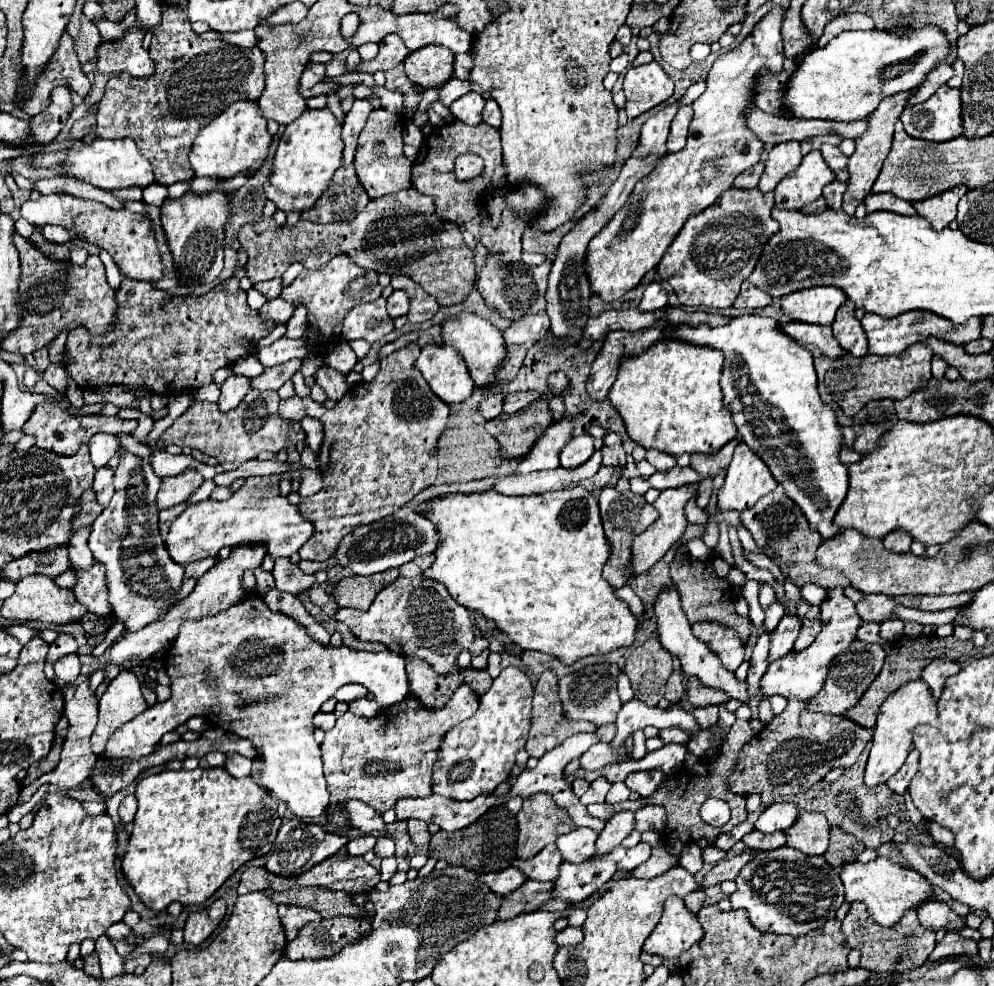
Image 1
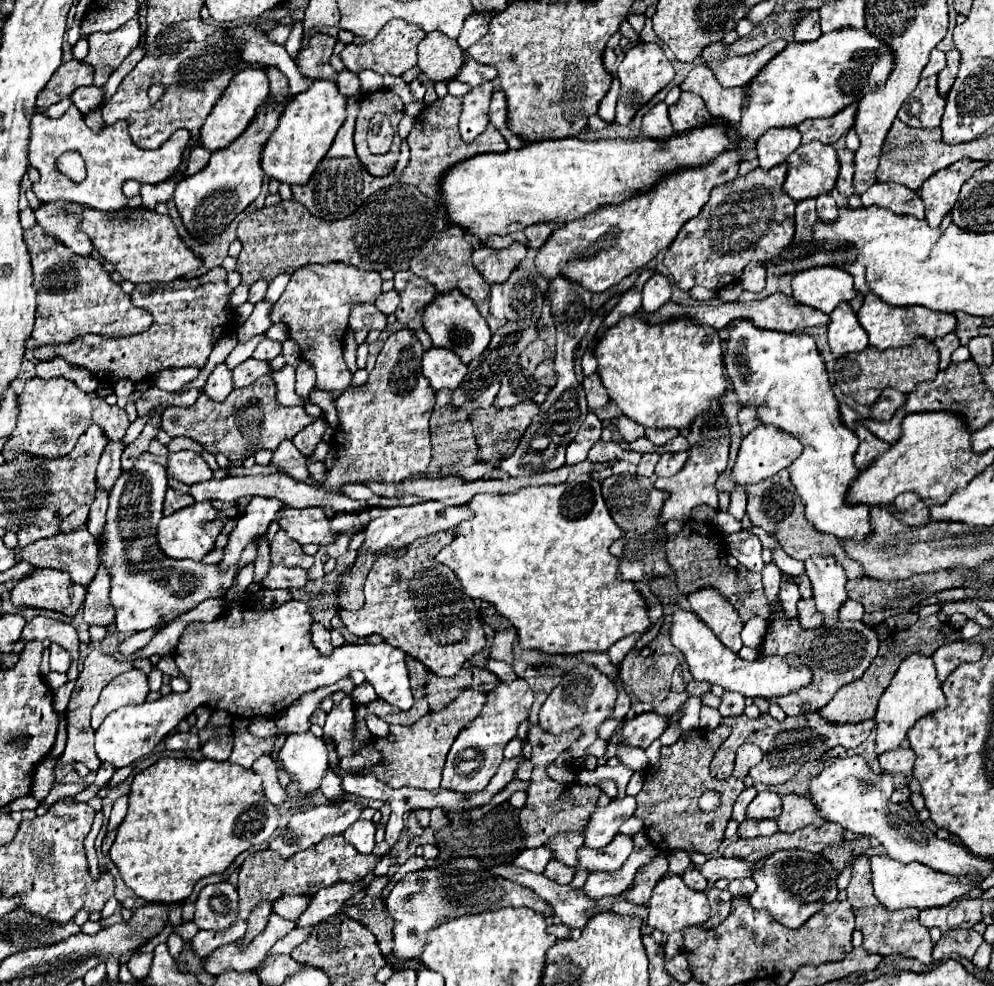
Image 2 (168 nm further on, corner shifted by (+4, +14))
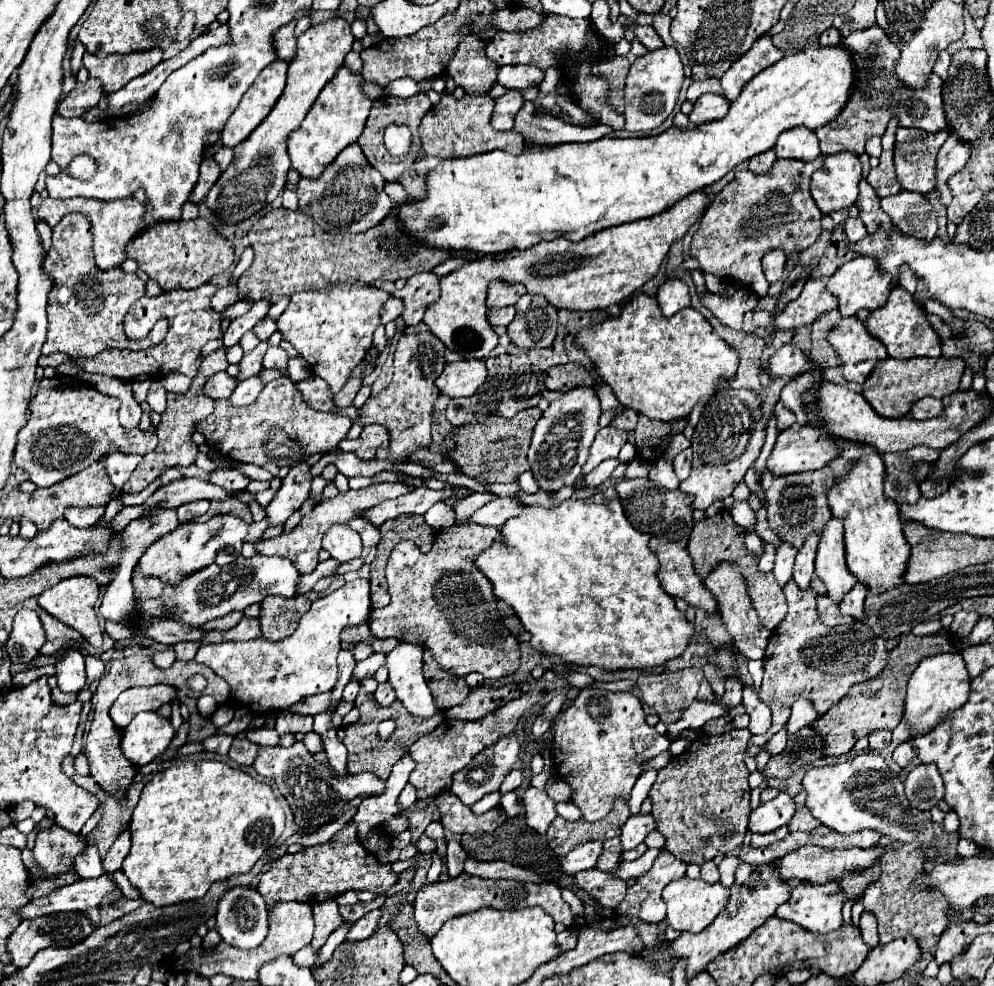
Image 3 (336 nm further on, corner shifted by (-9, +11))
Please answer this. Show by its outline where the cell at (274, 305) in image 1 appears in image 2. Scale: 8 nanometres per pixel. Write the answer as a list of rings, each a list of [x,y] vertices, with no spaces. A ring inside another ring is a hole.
[[[261,300],[259,304],[255,304],[255,310],[253,310],[253,314],[249,316],[249,320],[245,322],[245,326],[237,330],[239,342],[249,342],[253,336],[263,334],[263,332],[271,326],[269,308],[271,308],[271,304],[265,302],[265,300]]]

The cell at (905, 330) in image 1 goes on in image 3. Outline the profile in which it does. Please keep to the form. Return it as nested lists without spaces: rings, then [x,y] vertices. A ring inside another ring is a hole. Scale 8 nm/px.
[[[900,285],[890,291],[888,303],[884,307],[870,313],[864,325],[870,331],[870,335],[874,335],[886,345],[888,357],[910,359],[910,357],[940,357],[942,355],[942,341],[938,331],[934,331],[932,323],[926,317],[926,311],[922,307],[916,307],[914,297]]]

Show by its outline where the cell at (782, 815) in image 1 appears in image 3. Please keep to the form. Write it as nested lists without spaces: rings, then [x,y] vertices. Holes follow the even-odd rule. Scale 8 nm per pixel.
[[[778,793],[778,797],[774,797],[768,803],[762,803],[758,809],[750,813],[748,829],[752,833],[770,833],[782,825],[788,825],[794,811],[796,807],[792,797],[786,793]]]

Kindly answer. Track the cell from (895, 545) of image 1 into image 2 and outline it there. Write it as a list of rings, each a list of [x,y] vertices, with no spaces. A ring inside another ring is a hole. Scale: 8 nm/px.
[[[903,492],[901,496],[897,496],[895,498],[895,506],[899,508],[899,510],[909,510],[913,504],[917,504],[921,498],[919,498],[919,494],[915,494],[915,492]]]

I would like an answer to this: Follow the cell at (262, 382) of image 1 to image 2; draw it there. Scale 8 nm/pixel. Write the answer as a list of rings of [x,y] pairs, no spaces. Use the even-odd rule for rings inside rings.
[[[249,358],[245,360],[243,364],[239,364],[235,370],[233,370],[233,386],[235,388],[245,388],[249,384],[253,384],[259,376],[267,374],[269,372],[269,364],[267,362],[259,362],[255,358]]]

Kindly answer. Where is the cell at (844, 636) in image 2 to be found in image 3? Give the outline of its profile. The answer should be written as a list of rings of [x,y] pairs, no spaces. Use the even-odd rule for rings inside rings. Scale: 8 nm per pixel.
[[[790,581],[784,587],[788,615],[774,629],[764,653],[764,681],[760,699],[766,705],[792,705],[798,699],[810,699],[818,715],[824,715],[832,705],[848,693],[856,683],[878,677],[888,663],[888,649],[882,637],[874,637],[870,627],[858,621],[858,629],[828,629],[822,627],[816,615],[816,595],[812,589],[798,591]]]

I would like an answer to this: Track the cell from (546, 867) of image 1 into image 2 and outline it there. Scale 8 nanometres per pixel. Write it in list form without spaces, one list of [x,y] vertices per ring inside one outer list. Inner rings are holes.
[[[561,834],[555,836],[549,844],[545,844],[547,848],[553,848],[553,854],[559,862],[563,862],[565,866],[577,866],[579,858],[577,858],[577,850],[583,846],[583,836],[581,834]]]

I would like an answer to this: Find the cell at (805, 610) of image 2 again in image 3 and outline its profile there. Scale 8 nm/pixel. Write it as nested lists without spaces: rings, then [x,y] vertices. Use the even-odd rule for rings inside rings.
[[[818,595],[816,597],[816,609],[818,609],[818,615],[820,615],[820,621],[828,627],[834,627],[834,625],[846,625],[850,623],[848,617],[844,617],[838,609],[838,605],[834,601],[830,601],[826,595]]]

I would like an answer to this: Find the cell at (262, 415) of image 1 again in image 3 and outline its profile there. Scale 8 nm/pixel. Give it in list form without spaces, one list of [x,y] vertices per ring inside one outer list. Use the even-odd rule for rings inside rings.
[[[288,377],[270,381],[258,399],[246,407],[234,407],[226,399],[216,399],[212,415],[198,423],[196,431],[206,437],[212,451],[240,463],[266,465],[274,461],[278,467],[294,467],[316,451],[334,451],[350,431],[352,421],[344,415],[314,411],[300,395],[296,383]]]

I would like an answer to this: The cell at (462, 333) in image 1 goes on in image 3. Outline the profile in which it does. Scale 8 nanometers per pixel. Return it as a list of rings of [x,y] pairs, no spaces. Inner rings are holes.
[[[700,189],[658,215],[608,227],[576,243],[568,239],[552,239],[524,251],[510,251],[470,261],[462,269],[440,277],[442,295],[438,303],[432,303],[426,309],[424,323],[462,359],[486,359],[498,345],[498,335],[486,319],[486,291],[492,279],[522,277],[528,293],[544,295],[558,309],[594,311],[616,305],[658,273],[670,245],[688,233],[712,199],[712,193]]]

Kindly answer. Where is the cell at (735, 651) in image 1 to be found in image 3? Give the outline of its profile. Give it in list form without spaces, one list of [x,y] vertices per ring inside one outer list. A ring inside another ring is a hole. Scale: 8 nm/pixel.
[[[728,563],[718,565],[708,575],[708,579],[704,579],[704,585],[718,601],[718,613],[720,613],[728,633],[734,639],[734,647],[748,659],[762,659],[766,643],[768,643],[768,637],[770,637],[770,631],[758,621],[758,615],[756,615],[756,611],[754,611],[754,607],[750,603],[750,597],[746,593],[746,585],[744,585],[744,579],[742,579],[738,567],[728,565]]]

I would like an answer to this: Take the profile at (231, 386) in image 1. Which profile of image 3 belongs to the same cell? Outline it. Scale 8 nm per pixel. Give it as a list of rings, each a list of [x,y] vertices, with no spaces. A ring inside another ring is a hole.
[[[222,371],[208,379],[204,391],[210,399],[228,399],[232,395],[234,387],[236,387],[236,379],[230,377],[226,371]]]

